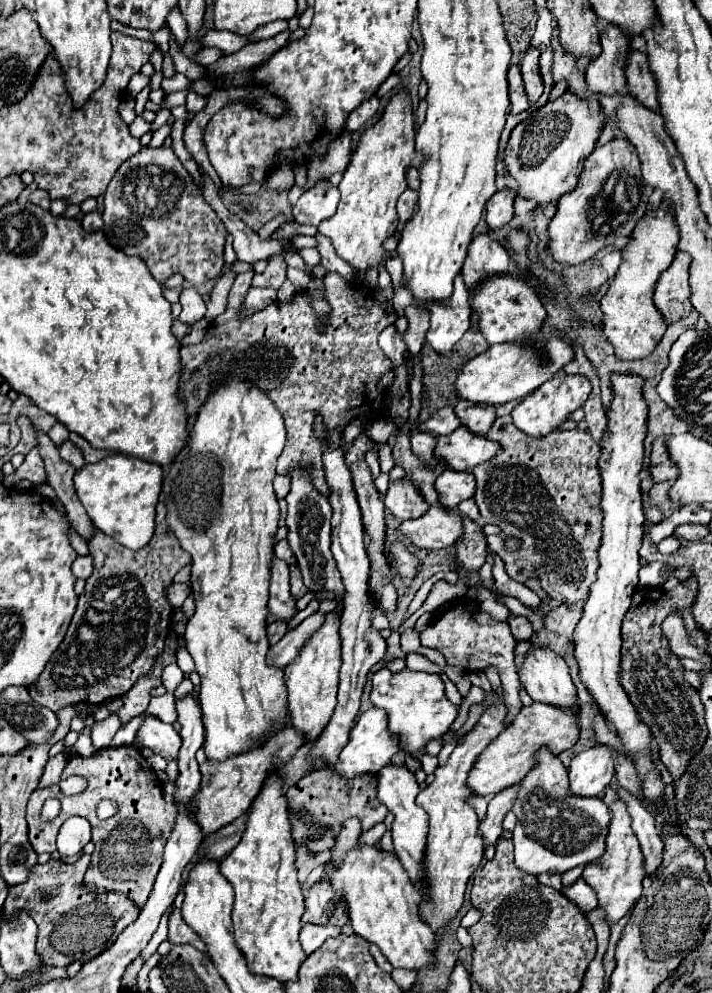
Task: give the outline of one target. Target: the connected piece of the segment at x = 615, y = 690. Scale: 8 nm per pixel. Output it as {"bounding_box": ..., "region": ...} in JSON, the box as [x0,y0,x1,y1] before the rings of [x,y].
{"bounding_box":[574,375,670,815],"region":[[[612,375],[614,399],[608,409],[608,437],[602,443],[598,467],[602,471],[602,545],[600,545],[600,567],[598,579],[590,585],[590,597],[584,605],[584,615],[574,631],[576,645],[576,661],[580,667],[580,679],[600,711],[610,719],[614,731],[624,745],[624,751],[634,763],[634,769],[640,777],[644,797],[650,801],[654,813],[668,815],[670,809],[666,805],[666,783],[662,779],[660,769],[654,765],[652,755],[652,733],[640,721],[636,707],[626,697],[626,689],[620,683],[620,621],[624,613],[630,609],[632,593],[638,585],[638,549],[644,537],[644,511],[640,499],[640,479],[638,471],[642,469],[644,457],[644,437],[646,437],[646,413],[648,407],[642,399],[642,377],[636,375]]]}

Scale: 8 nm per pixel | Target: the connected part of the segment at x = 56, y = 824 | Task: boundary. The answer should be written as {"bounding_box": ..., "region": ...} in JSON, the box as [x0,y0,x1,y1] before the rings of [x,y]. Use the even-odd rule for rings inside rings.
{"bounding_box":[26,745,176,907],"region":[[[132,745],[104,747],[90,757],[70,755],[62,771],[62,779],[72,777],[72,775],[80,775],[86,779],[88,787],[82,793],[68,797],[68,795],[62,795],[60,785],[50,785],[50,787],[38,787],[28,801],[26,821],[28,821],[28,837],[30,837],[34,851],[54,853],[56,837],[58,837],[62,823],[72,815],[86,817],[92,825],[92,841],[96,845],[92,853],[92,863],[84,879],[86,889],[90,887],[92,889],[116,889],[128,895],[134,903],[138,903],[138,907],[144,907],[152,891],[154,879],[158,875],[158,869],[162,865],[162,851],[174,827],[174,815],[176,815],[176,811],[170,811],[170,807],[164,801],[162,783],[158,781],[148,761]],[[50,797],[56,797],[60,801],[60,813],[52,821],[44,821],[40,817],[40,811],[46,799]],[[102,799],[112,799],[120,807],[120,811],[106,821],[98,819],[96,815],[96,807]]]}

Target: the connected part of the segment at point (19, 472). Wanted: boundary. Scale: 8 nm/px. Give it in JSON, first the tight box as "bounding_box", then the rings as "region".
{"bounding_box":[4,447,46,487],"region":[[[34,447],[24,463],[4,479],[4,485],[6,487],[14,487],[14,483],[22,481],[22,479],[28,479],[30,483],[44,483],[46,481],[46,471],[44,471],[44,463],[42,463],[42,457],[38,455],[38,447]]]}

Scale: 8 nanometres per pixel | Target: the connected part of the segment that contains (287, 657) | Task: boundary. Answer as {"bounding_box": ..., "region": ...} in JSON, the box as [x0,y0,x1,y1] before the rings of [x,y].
{"bounding_box":[268,613,328,667],"region":[[[314,613],[310,617],[306,617],[298,627],[294,627],[292,631],[288,631],[276,645],[270,647],[268,651],[268,665],[276,665],[276,667],[286,667],[290,665],[296,657],[298,657],[298,651],[306,645],[306,639],[318,631],[318,627],[322,627],[322,623],[326,621],[326,615],[328,613]]]}

